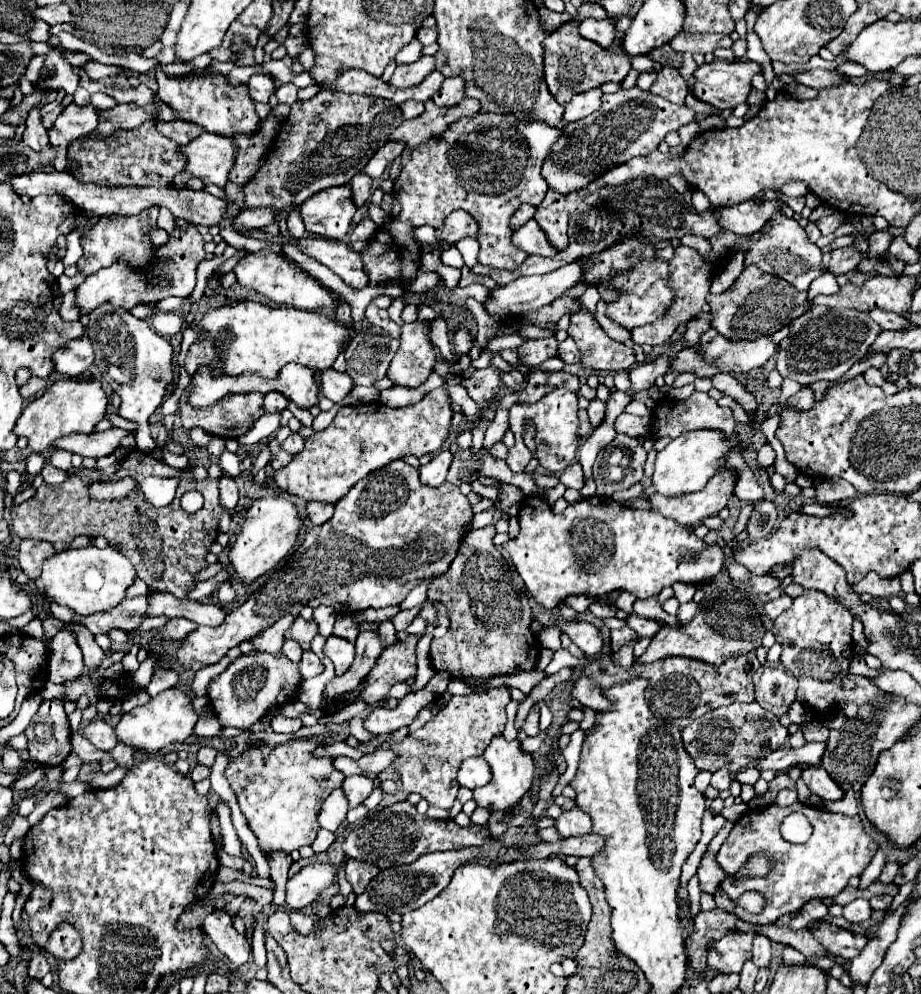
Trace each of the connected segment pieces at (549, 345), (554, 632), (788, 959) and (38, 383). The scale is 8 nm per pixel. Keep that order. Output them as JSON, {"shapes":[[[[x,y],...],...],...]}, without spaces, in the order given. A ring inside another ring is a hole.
{"shapes":[[[[555,336],[541,338],[541,340],[529,340],[519,348],[519,352],[521,352],[519,360],[529,366],[539,366],[541,362],[545,362],[557,354],[557,346],[559,346],[559,342],[555,340]]],[[[546,626],[538,634],[538,640],[541,647],[548,648],[553,652],[561,648],[561,631],[554,626]]],[[[787,947],[782,954],[783,963],[785,967],[791,968],[791,966],[797,966],[803,964],[806,958],[796,949]]],[[[33,376],[25,386],[21,386],[21,388],[19,388],[19,392],[21,392],[23,400],[29,400],[31,396],[35,396],[37,392],[41,392],[41,390],[45,390],[45,388],[47,388],[47,380]]]]}

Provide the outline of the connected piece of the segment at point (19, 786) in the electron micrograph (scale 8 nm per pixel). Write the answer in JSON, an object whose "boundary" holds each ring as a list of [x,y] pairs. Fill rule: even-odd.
{"boundary":[[[37,768],[27,776],[21,777],[21,780],[13,786],[13,790],[31,790],[45,776],[45,769]]]}

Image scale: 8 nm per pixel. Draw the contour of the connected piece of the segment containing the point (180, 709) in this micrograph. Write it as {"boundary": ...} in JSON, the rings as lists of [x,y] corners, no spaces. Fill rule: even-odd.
{"boundary":[[[169,688],[159,692],[155,698],[151,698],[147,704],[125,712],[121,716],[121,722],[115,728],[117,740],[135,746],[137,750],[157,752],[173,742],[183,742],[193,734],[193,728],[197,724],[197,714],[191,706],[191,698],[181,688]]]}

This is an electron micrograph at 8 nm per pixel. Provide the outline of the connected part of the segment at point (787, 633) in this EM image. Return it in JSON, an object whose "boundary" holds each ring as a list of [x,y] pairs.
{"boundary":[[[805,590],[799,598],[793,600],[793,606],[785,610],[781,616],[777,616],[773,634],[775,640],[783,644],[783,654],[779,662],[791,670],[791,674],[799,680],[797,688],[797,700],[815,714],[827,714],[837,704],[849,704],[855,702],[857,706],[863,706],[885,692],[881,692],[877,686],[873,686],[865,676],[853,676],[849,678],[857,684],[853,690],[841,688],[841,678],[847,674],[847,668],[851,664],[849,656],[843,662],[837,662],[835,656],[829,650],[851,650],[851,624],[853,616],[841,602],[833,600],[831,596],[819,592],[819,590]]]}

